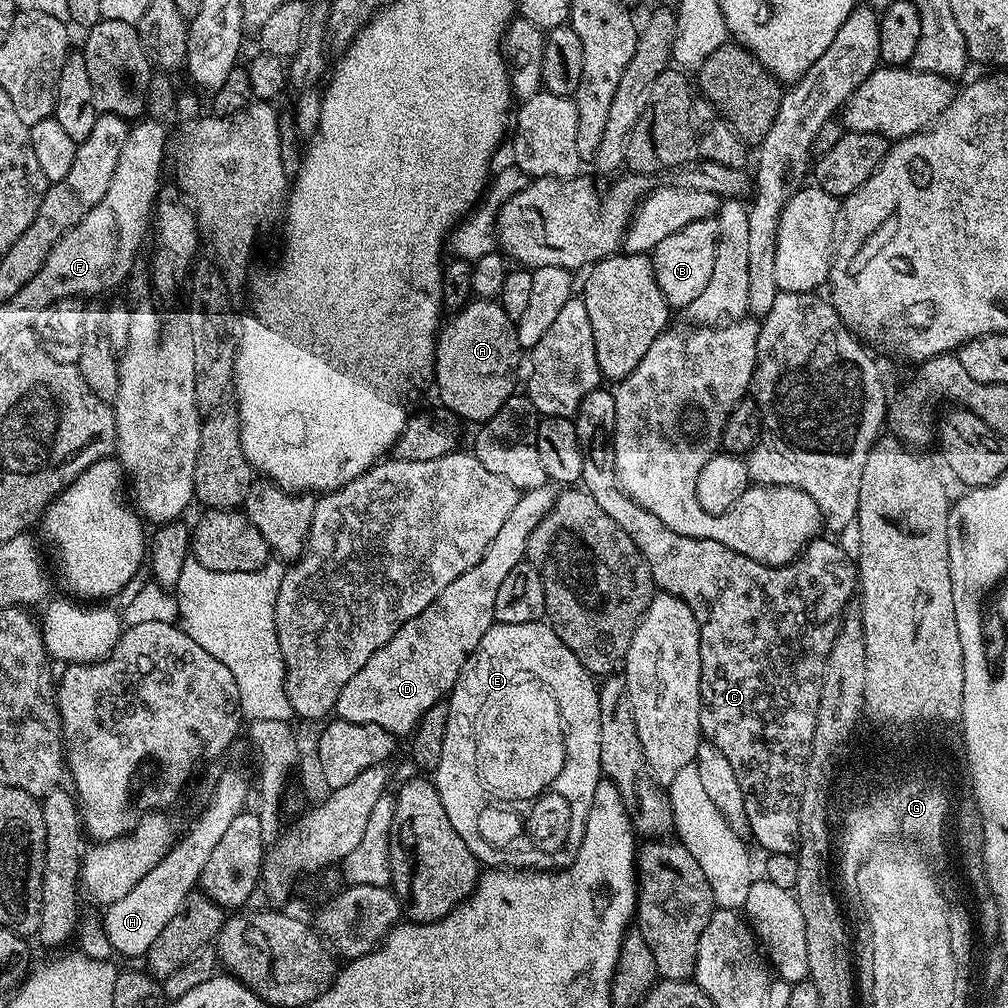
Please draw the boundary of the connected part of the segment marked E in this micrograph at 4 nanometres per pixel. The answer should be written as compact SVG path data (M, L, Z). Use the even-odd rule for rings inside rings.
M522 622L521 624L493 623L492 628L486 630L486 634L482 634L482 642L478 642L478 646L470 654L466 666L462 666L458 682L452 687L446 703L448 706L446 742L442 742L442 762L438 762L436 767L434 783L438 790L438 798L442 798L442 806L446 810L446 818L450 818L450 826L454 826L454 830L458 830L458 838L462 838L462 842L466 842L466 846L470 846L470 850L476 855L476 859L484 866L506 868L509 870L559 870L569 868L582 846L582 838L586 830L586 818L590 814L590 802L594 802L594 790L599 786L602 779L600 770L600 690L592 673L585 670L582 662L578 662L578 658L574 658L570 646L566 646L566 642L562 642L562 638L558 638L558 634L554 634L551 624L547 622Z

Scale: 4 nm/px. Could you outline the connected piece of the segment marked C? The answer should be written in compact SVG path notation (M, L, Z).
M598 387L588 394L580 403L580 408L574 417L574 423L578 430L578 442L582 446L582 474L580 475L582 487L590 494L590 498L594 498L594 502L598 502L598 506L602 506L602 510L606 510L606 515L614 518L614 522L618 522L618 526L622 526L622 530L626 530L626 534L630 534L630 542L634 542L634 546L638 546L642 558L646 558L646 562L650 566L653 585L659 591L669 592L671 596L682 598L682 602L686 602L686 606L690 606L690 610L698 622L698 634L700 635L700 730L703 739L714 745L726 757L726 762L730 762L730 766L738 778L738 786L742 786L742 798L746 806L746 818L751 839L756 839L765 848L765 853L793 854L800 847L798 810L800 809L800 795L804 789L804 779L808 773L808 760L812 756L812 739L814 738L814 726L820 701L820 679L824 673L824 663L828 657L828 651L834 642L836 631L840 629L840 621L849 607L849 605L847 606L848 599L851 596L853 599L854 585L858 580L857 573L854 571L853 557L851 560L838 545L831 544L830 541L824 540L825 538L817 538L809 543L791 569L791 571L793 570L792 580L796 584L776 584L776 579L782 575L781 569L770 568L767 564L754 562L750 558L730 550L730 546L722 546L722 542L690 538L686 534L678 534L674 530L670 530L670 526L666 526L666 522L661 522L655 514L642 510L642 506L638 506L638 502L631 500L616 480L616 455L614 454L616 397L609 389L607 392L606 388Z

